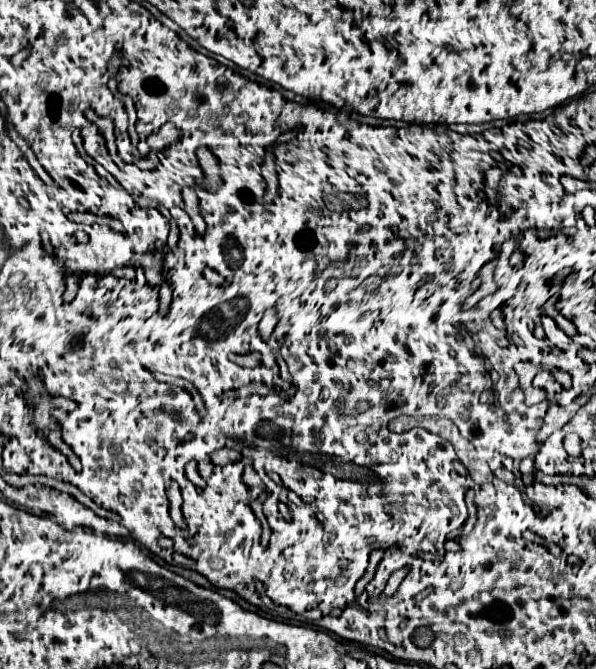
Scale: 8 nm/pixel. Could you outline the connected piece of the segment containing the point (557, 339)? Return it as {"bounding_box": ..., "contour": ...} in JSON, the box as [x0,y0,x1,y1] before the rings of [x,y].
{"bounding_box":[538,315,570,354],"contour":[[[538,315],[538,323],[541,324],[546,338],[550,340],[550,347],[557,346],[566,354],[570,350],[570,338],[557,326],[555,321],[547,316]]]}

